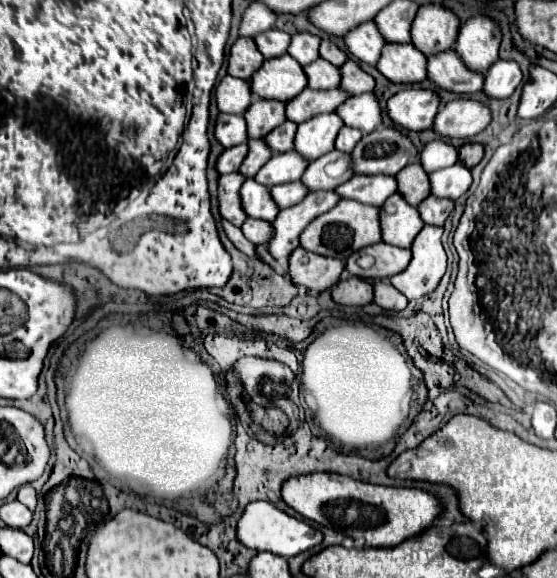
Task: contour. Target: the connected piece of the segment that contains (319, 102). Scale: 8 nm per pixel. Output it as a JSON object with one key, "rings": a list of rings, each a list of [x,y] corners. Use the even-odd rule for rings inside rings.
{"rings":[[[305,88],[299,96],[287,102],[287,120],[301,124],[317,114],[335,112],[347,98],[351,98],[351,94],[345,92],[343,88],[331,88],[331,90]]]}

